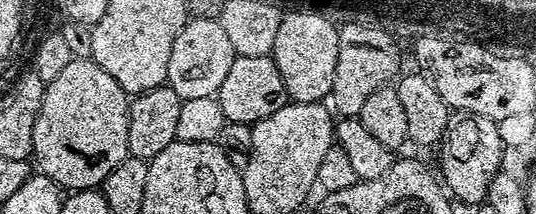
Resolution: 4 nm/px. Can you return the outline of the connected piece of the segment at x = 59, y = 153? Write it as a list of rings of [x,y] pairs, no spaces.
[[[74,58],[55,80],[48,82],[43,96],[43,108],[39,108],[39,116],[35,124],[32,157],[41,161],[40,173],[58,186],[69,192],[92,190],[100,187],[105,177],[110,174],[123,159],[130,157],[127,144],[127,128],[129,127],[129,103],[123,88],[99,68],[92,58]]]

